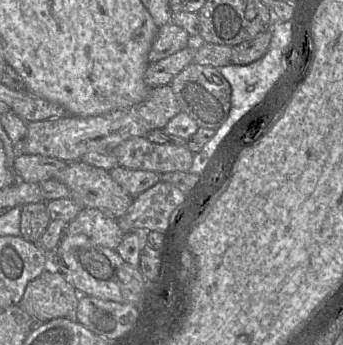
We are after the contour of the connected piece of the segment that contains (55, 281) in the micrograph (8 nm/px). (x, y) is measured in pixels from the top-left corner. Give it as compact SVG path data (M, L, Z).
M47 269L27 284L17 305L36 322L46 322L74 317L78 299L76 289L57 269Z

